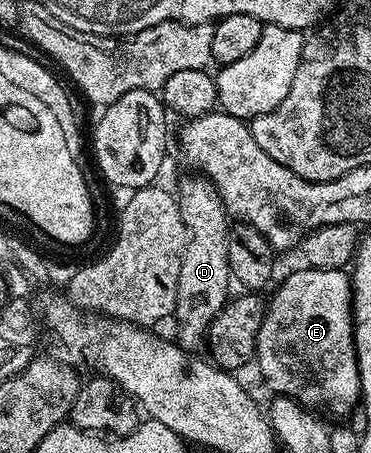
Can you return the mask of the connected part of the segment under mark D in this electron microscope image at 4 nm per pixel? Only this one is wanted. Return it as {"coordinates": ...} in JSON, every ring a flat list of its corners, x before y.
{"coordinates":[[202,174,190,175,180,182,179,188,177,187,181,218,187,227,187,245,185,246,185,254,181,258,181,274,177,282,177,302,175,303,173,320,179,323,179,336,177,335,179,347,199,350,195,348,200,347,202,349,204,347,207,339,207,327,210,326,211,319,227,304,229,299,227,287,232,287,233,277,229,266,229,238,227,237,229,217,227,210,221,202,217,190,206,176]]}

